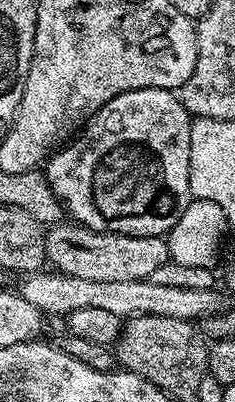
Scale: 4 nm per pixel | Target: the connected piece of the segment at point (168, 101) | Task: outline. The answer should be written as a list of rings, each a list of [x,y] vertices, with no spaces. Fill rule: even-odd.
[[[143,88],[142,90],[132,90],[123,92],[115,96],[107,104],[99,108],[99,112],[94,114],[83,129],[68,144],[62,145],[44,163],[43,173],[49,181],[49,186],[55,192],[55,196],[61,201],[64,213],[79,226],[86,226],[95,232],[111,232],[112,234],[126,234],[127,236],[155,236],[156,238],[168,235],[169,230],[176,221],[183,215],[190,199],[193,198],[191,192],[191,180],[189,179],[189,161],[191,160],[191,128],[193,127],[191,116],[183,108],[180,97],[174,91],[160,90],[159,88]]]

